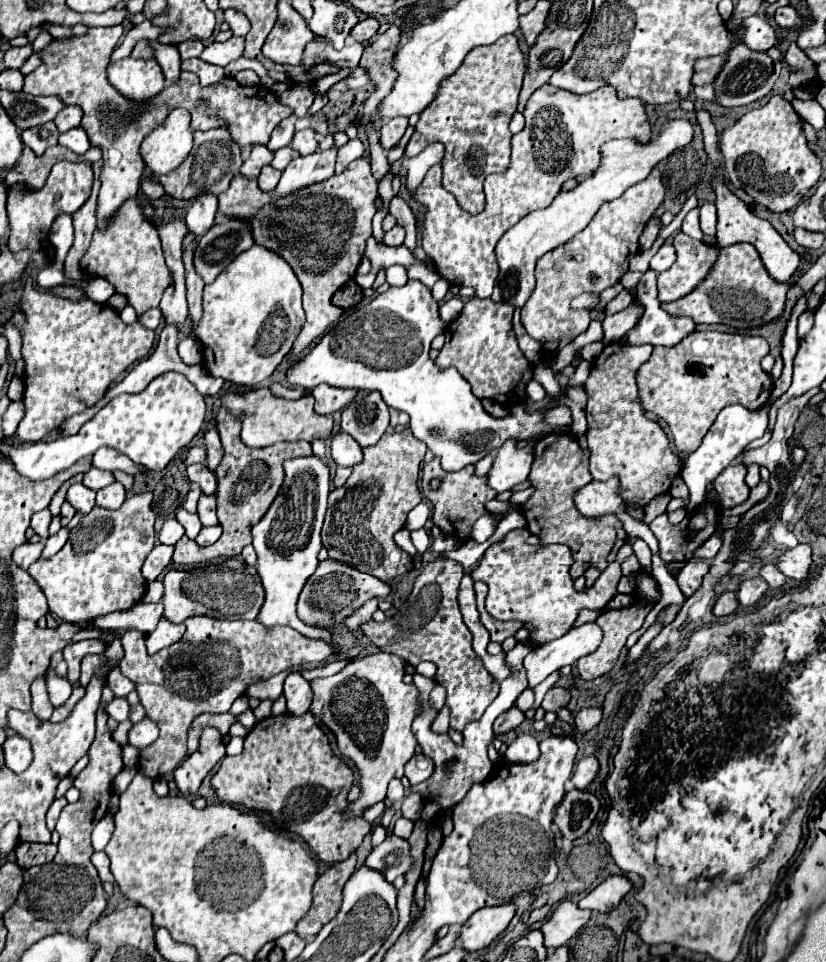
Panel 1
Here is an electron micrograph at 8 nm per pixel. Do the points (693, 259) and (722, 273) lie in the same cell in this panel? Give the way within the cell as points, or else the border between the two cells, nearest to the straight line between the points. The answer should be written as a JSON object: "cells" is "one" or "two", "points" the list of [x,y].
{"cells":"two","points":[[682,298],[688,296],[695,288],[698,288],[698,285],[701,285],[706,280],[706,277],[709,276],[720,256],[720,247]]}

